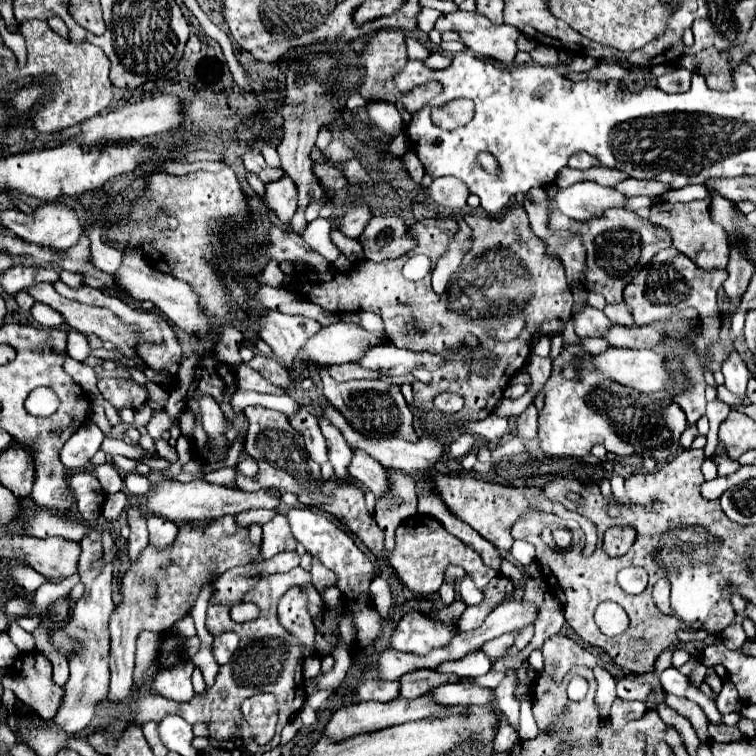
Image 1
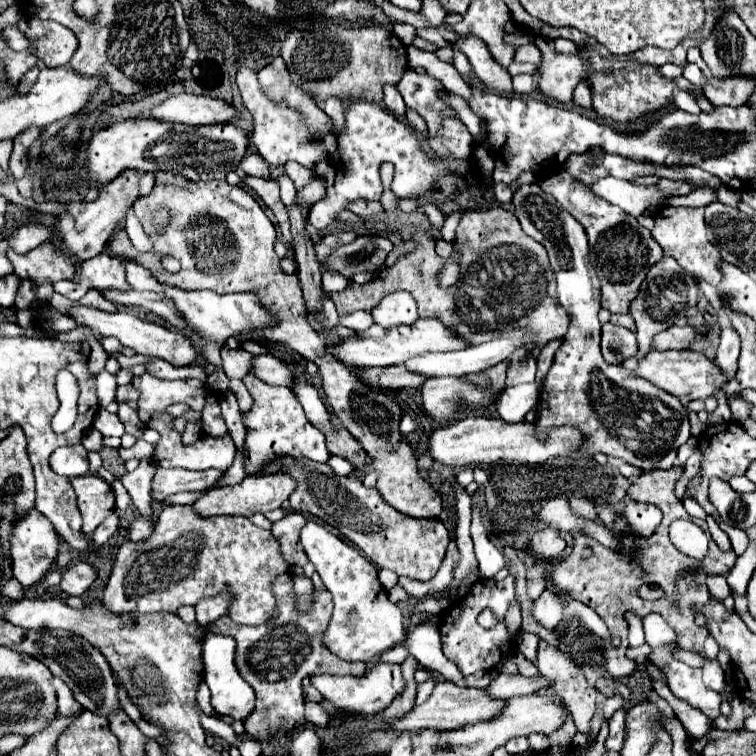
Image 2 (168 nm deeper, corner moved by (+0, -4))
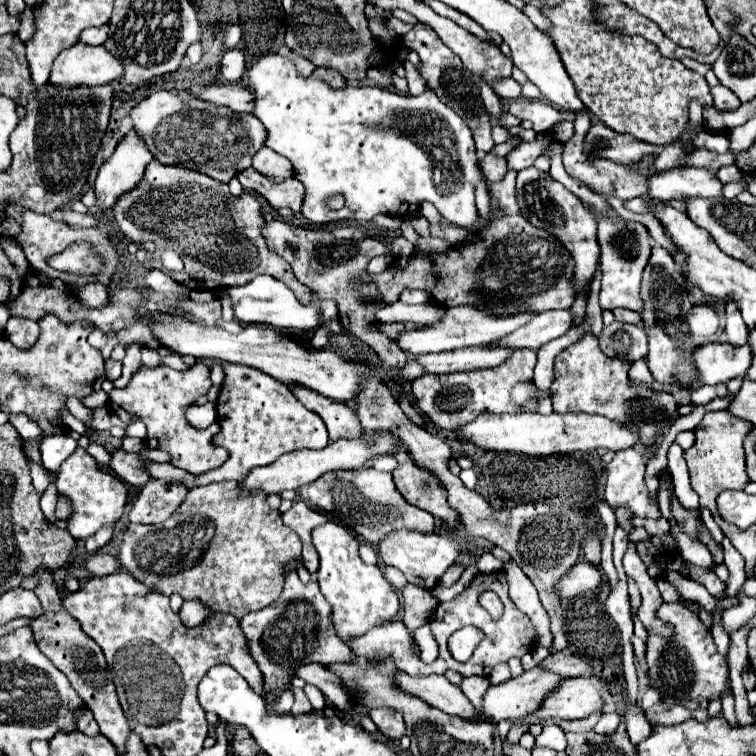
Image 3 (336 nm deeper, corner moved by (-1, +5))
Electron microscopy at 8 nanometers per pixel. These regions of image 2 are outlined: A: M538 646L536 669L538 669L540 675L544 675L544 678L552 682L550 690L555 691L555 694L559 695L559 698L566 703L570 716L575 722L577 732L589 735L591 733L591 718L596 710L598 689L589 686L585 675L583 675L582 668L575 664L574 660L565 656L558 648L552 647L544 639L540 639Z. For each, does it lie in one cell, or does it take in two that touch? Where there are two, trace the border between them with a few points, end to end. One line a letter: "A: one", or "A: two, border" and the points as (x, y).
A: one

